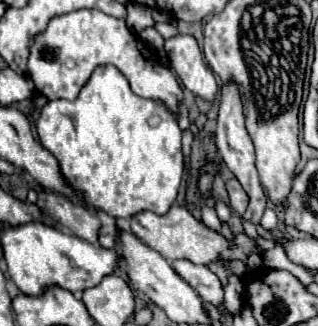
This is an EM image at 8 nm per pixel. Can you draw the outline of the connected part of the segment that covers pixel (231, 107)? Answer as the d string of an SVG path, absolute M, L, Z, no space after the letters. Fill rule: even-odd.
M224 83L220 87L220 109L218 109L218 129L216 129L216 147L226 163L226 167L234 173L234 177L240 181L240 185L248 191L250 195L250 205L246 209L246 213L242 215L242 219L260 225L264 207L266 207L266 195L262 191L260 179L258 179L258 171L254 165L254 145L252 139L244 127L244 115L242 115L242 99L240 99L240 91L236 89L236 85Z

